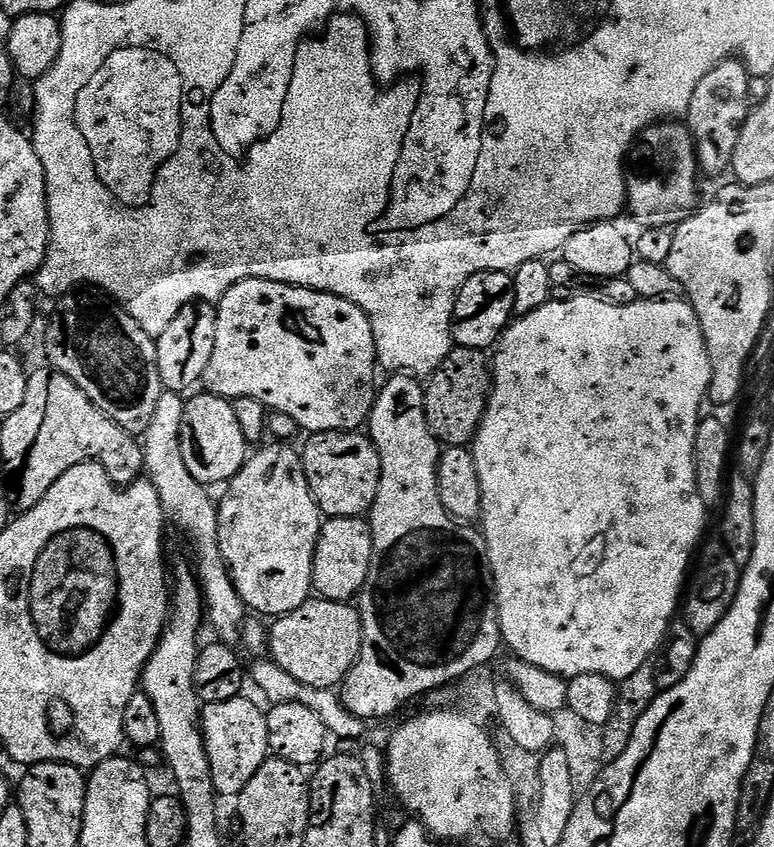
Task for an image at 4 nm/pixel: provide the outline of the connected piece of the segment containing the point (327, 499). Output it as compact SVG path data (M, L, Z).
M363 431L354 432L318 432L307 437L308 445L302 448L304 473L306 482L316 499L321 513L325 517L350 518L351 516L363 517L371 513L374 498L378 498L380 485L380 459L378 450L372 445L371 439Z

